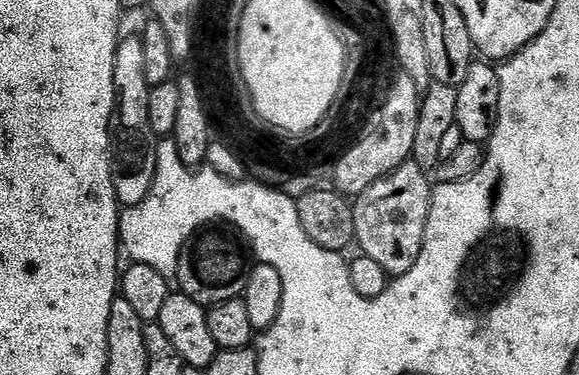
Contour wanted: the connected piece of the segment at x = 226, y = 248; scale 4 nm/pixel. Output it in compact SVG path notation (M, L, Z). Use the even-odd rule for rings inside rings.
M210 225L202 227L201 230L195 232L183 245L181 256L177 258L175 283L177 282L181 286L178 287L180 294L191 297L196 303L212 305L214 303L242 298L245 293L245 282L247 281L250 270L251 255L247 250L246 244L243 242L242 236L232 226Z

